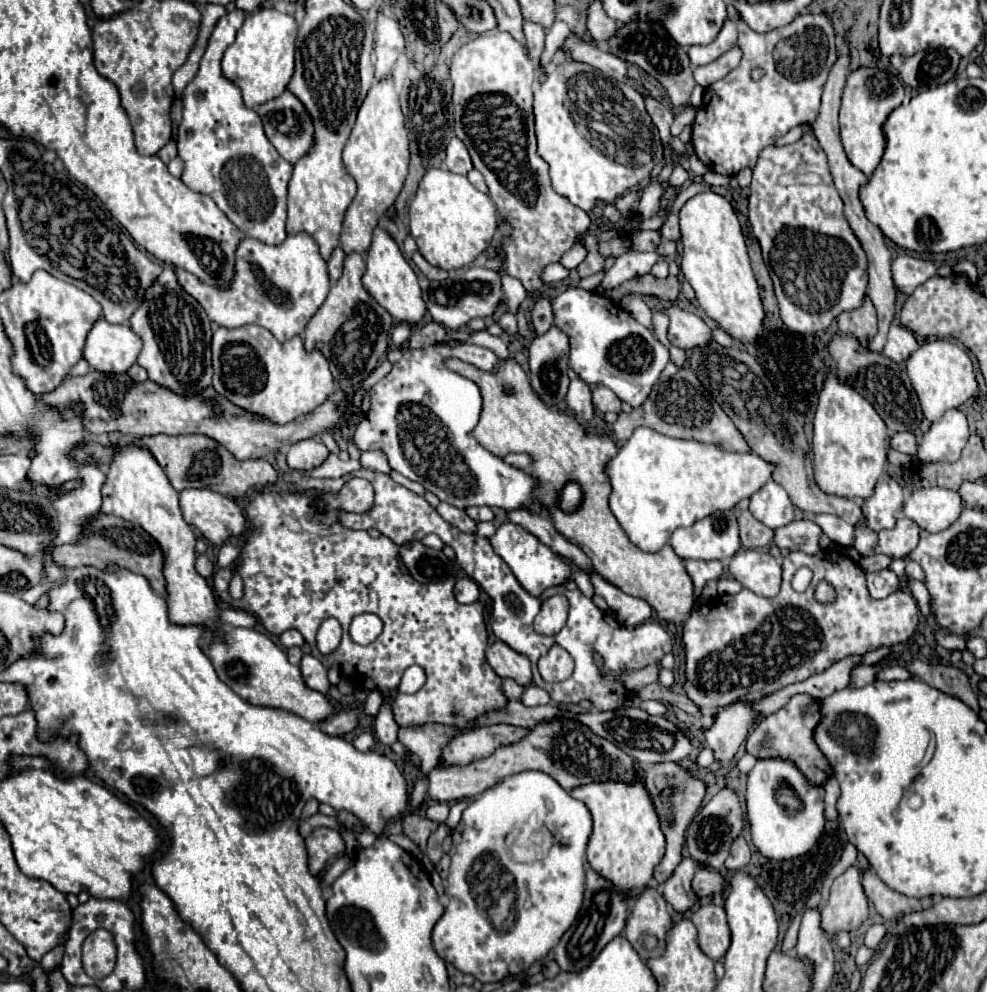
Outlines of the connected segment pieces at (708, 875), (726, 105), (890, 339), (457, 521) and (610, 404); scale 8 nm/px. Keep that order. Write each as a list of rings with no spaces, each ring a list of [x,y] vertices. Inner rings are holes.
[[[701,867],[695,873],[693,889],[695,889],[695,893],[697,893],[699,899],[719,895],[719,893],[725,891],[725,887],[727,887],[727,879],[717,869],[705,869],[705,867]]]
[[[803,13],[787,27],[775,29],[771,33],[755,33],[749,29],[747,23],[737,15],[735,17],[737,29],[739,29],[739,47],[743,51],[743,59],[739,67],[729,71],[723,79],[715,81],[709,91],[703,95],[701,107],[697,107],[695,123],[693,123],[693,149],[697,157],[715,173],[721,175],[735,175],[743,167],[755,167],[757,155],[763,147],[773,145],[775,139],[781,139],[789,129],[797,125],[811,125],[819,113],[819,101],[823,93],[823,85],[827,81],[829,69],[837,59],[835,53],[835,27],[831,27],[829,15],[813,15]],[[763,67],[765,77],[761,81],[751,79],[751,69]]]
[[[891,325],[889,335],[887,335],[887,345],[885,345],[885,355],[893,359],[895,363],[903,363],[909,359],[911,351],[917,351],[919,343],[915,335],[905,329],[903,325]]]
[[[441,503],[439,507],[437,507],[437,513],[447,521],[447,523],[451,523],[451,525],[455,525],[455,527],[459,527],[461,531],[467,531],[467,533],[477,533],[477,523],[465,513],[465,511],[461,511],[461,509],[457,509],[457,507],[453,507],[453,505],[447,505],[447,503]]]
[[[603,385],[593,387],[593,405],[603,413],[607,413],[607,411],[619,413],[621,411],[621,399],[609,387],[603,387]]]

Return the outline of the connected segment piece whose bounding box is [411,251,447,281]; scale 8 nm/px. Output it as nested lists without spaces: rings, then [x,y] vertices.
[[[415,251],[411,259],[413,259],[413,263],[421,269],[421,273],[423,273],[427,279],[437,279],[437,281],[443,281],[443,279],[447,277],[447,271],[441,271],[439,267],[429,265],[429,263],[423,259],[423,255],[421,255],[419,251]]]

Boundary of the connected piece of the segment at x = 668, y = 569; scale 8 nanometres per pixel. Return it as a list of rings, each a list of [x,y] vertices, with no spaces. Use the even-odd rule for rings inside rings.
[[[447,359],[447,367],[471,381],[475,381],[483,395],[483,411],[479,425],[475,427],[475,439],[487,447],[497,457],[505,457],[507,453],[529,453],[533,455],[533,475],[539,479],[539,489],[535,489],[535,503],[551,507],[557,501],[557,491],[569,479],[581,483],[585,491],[585,501],[575,513],[561,513],[559,509],[551,509],[555,529],[573,545],[583,549],[593,569],[603,575],[609,583],[619,587],[623,593],[645,599],[659,619],[669,623],[683,623],[695,605],[693,583],[685,571],[683,561],[675,555],[671,545],[663,545],[657,553],[645,553],[635,547],[615,515],[609,509],[611,483],[607,479],[607,463],[619,453],[619,447],[609,437],[595,437],[583,431],[583,425],[555,409],[549,409],[541,403],[539,397],[533,395],[527,373],[519,367],[515,359],[503,361],[499,373],[485,373],[473,365],[467,365],[459,359]],[[505,387],[513,389],[513,395],[505,395]]]

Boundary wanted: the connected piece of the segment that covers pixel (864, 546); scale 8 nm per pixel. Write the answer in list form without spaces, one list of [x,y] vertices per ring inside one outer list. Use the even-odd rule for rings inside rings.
[[[859,523],[855,527],[855,543],[853,543],[853,547],[859,551],[859,555],[863,555],[863,557],[873,555],[877,541],[879,541],[877,533],[871,531],[865,523]]]

